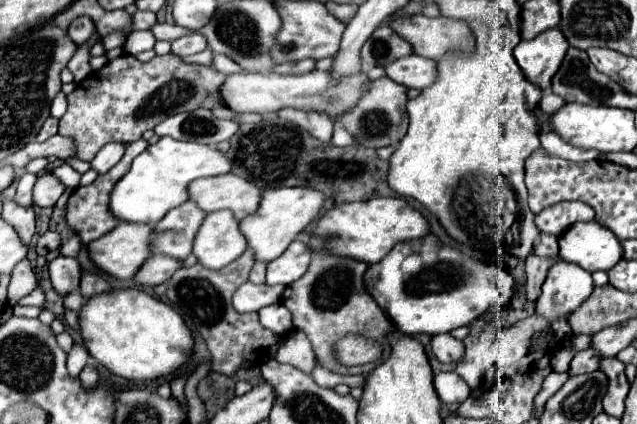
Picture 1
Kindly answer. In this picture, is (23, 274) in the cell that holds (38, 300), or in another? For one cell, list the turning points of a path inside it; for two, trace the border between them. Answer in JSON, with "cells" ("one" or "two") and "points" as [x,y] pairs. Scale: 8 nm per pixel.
{"cells":"two","points":[[18,304],[22,297],[25,297],[39,286]]}

